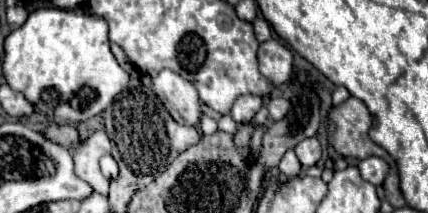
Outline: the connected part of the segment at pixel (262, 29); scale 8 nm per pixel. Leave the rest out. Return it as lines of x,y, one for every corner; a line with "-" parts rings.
257,18
253,22
253,28
255,28
255,36
257,36
259,42
267,42
271,38
271,26
265,18

